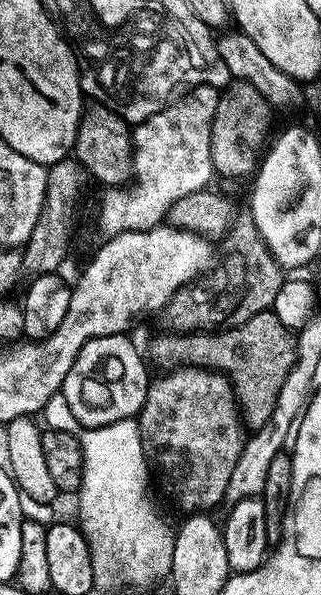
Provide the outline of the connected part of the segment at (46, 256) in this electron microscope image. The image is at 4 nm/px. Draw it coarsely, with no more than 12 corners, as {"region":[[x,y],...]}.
{"region":[[48,166],[43,211],[21,253],[32,276],[58,272],[87,170]]}

